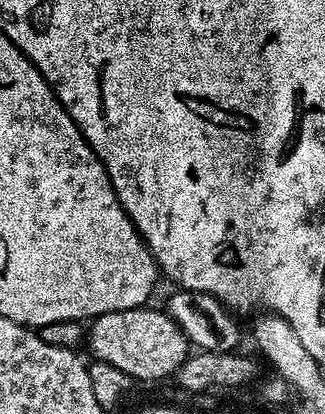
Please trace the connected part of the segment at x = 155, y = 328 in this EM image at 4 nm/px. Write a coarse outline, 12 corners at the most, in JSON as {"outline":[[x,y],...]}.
{"outline":[[163,308],[91,318],[86,349],[137,382],[171,378],[188,337]]}

